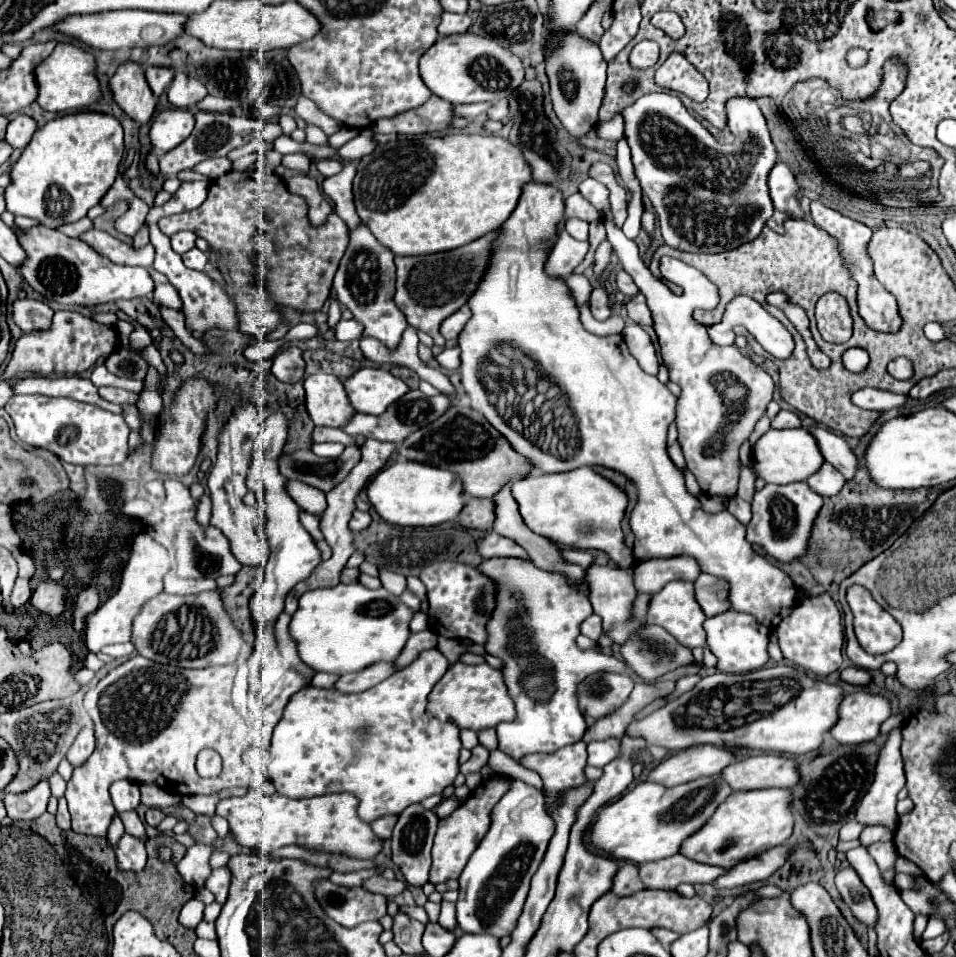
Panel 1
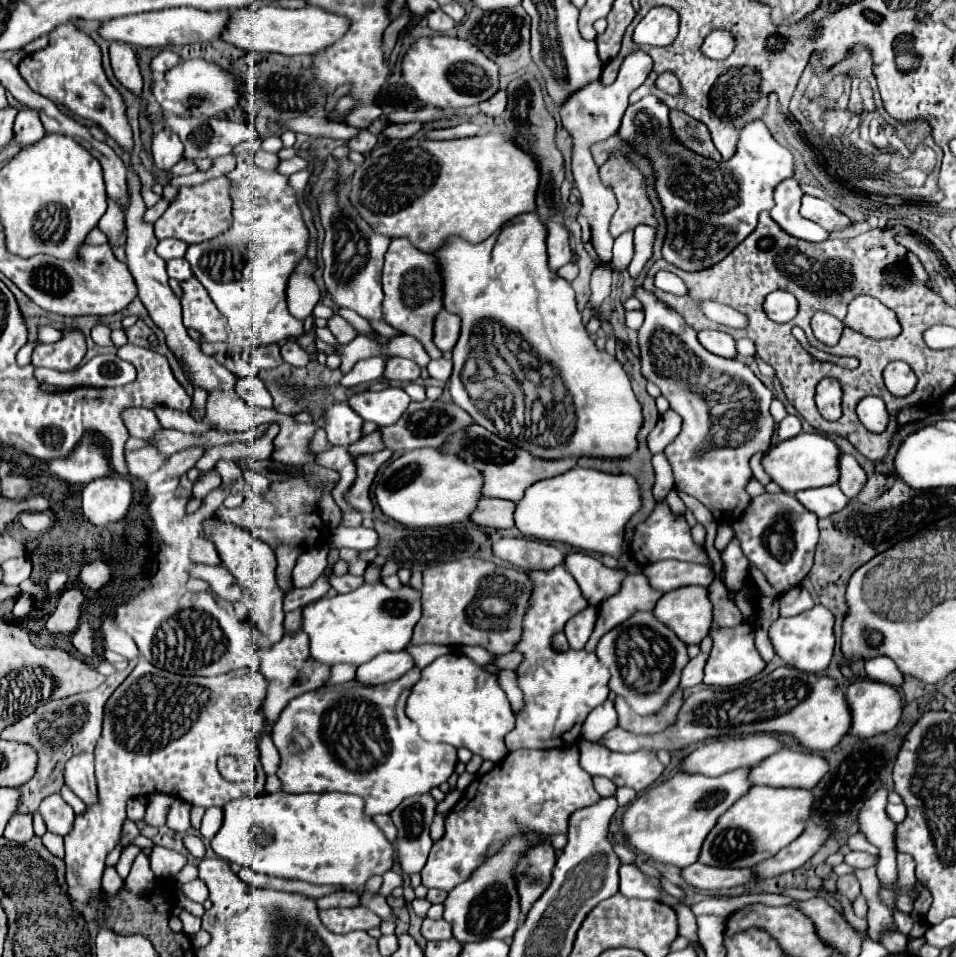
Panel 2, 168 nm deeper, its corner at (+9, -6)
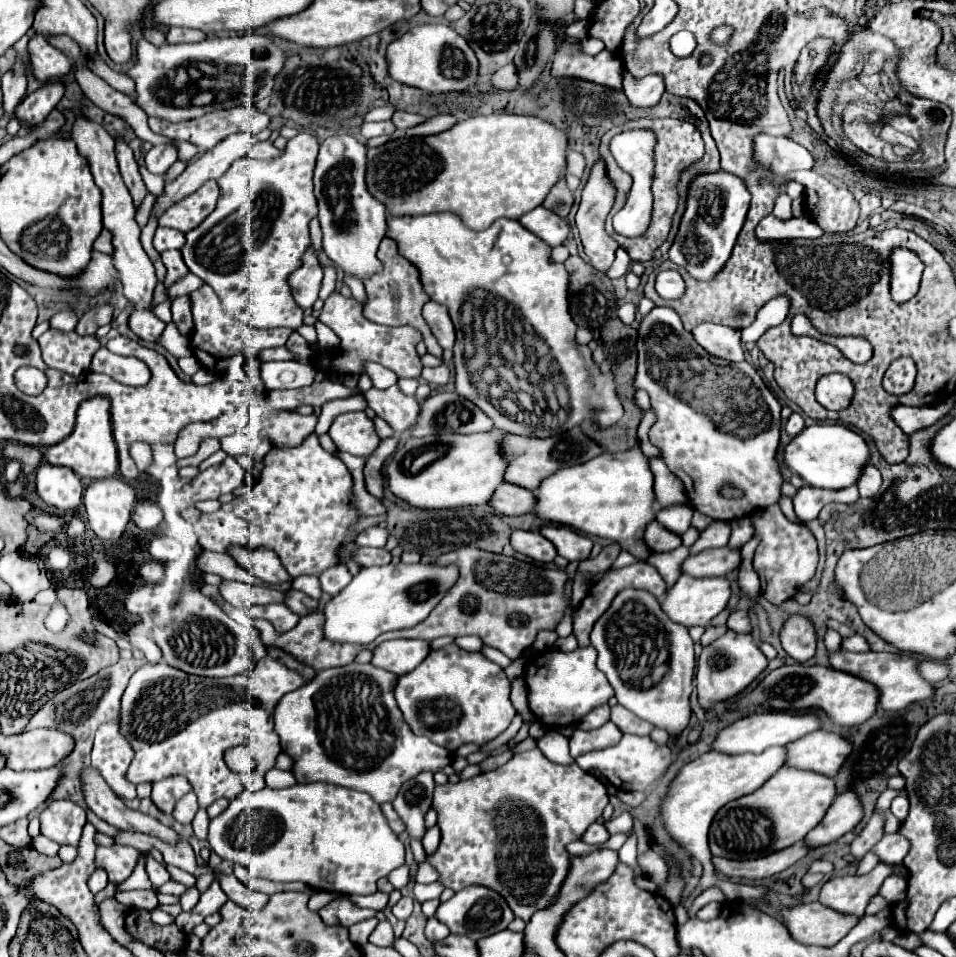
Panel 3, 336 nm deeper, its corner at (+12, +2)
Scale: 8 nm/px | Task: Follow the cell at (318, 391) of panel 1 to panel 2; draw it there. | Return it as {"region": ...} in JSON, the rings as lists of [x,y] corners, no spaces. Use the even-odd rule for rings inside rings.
{"region":[[[333,402],[327,408],[323,408],[321,418],[325,422],[327,440],[333,446],[349,446],[355,440],[361,438],[361,426],[363,418],[355,414],[345,402]]]}

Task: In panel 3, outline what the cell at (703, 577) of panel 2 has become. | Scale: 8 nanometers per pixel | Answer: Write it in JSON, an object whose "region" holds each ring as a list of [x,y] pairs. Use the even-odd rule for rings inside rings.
{"region":[[[730,546],[710,548],[710,550],[700,552],[698,556],[686,558],[686,562],[682,564],[682,572],[696,576],[696,578],[726,576],[732,570],[738,570],[740,562],[742,562],[740,550],[734,550]]]}

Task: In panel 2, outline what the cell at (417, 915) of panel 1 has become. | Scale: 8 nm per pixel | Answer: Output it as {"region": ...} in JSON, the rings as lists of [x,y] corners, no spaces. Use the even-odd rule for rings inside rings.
{"region":[[[325,792],[325,794],[259,794],[245,796],[223,806],[223,826],[211,840],[211,848],[223,860],[235,862],[239,866],[249,866],[255,872],[273,874],[281,878],[297,878],[313,884],[341,884],[361,896],[361,902],[369,906],[379,918],[397,922],[393,908],[383,896],[361,892],[365,880],[373,874],[385,874],[393,864],[393,846],[383,836],[383,832],[373,824],[371,816],[363,814],[363,800],[355,794]]]}

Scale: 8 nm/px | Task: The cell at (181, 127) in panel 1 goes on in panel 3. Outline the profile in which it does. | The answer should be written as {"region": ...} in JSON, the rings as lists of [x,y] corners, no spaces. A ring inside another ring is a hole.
{"region":[[[152,146],[146,156],[144,156],[144,162],[146,162],[146,168],[152,172],[152,174],[160,174],[164,176],[166,170],[178,160],[178,152],[174,146]]]}

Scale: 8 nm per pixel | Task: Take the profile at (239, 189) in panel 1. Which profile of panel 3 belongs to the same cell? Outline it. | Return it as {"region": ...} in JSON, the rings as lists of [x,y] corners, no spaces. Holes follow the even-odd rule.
{"region":[[[212,180],[206,182],[200,190],[196,190],[194,194],[190,194],[182,202],[174,204],[170,210],[166,210],[160,216],[158,226],[176,228],[180,232],[188,232],[188,230],[196,228],[214,210],[218,194],[220,194],[218,184]]]}

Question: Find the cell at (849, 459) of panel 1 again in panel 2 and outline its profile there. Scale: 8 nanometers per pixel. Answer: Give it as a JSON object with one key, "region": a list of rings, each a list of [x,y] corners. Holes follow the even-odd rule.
{"region":[[[841,452],[841,458],[837,462],[839,462],[839,488],[847,498],[857,496],[867,482],[863,468],[857,464],[857,460],[851,454],[845,452]]]}

